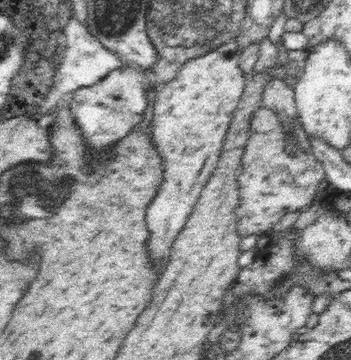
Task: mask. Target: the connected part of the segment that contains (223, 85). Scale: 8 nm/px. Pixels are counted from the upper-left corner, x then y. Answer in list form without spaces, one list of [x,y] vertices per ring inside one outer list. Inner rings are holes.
[[[232,39],[214,51],[208,51],[206,55],[194,57],[194,59],[184,63],[172,81],[164,81],[164,84],[158,87],[157,93],[152,99],[154,109],[152,109],[149,133],[151,143],[154,144],[155,150],[164,161],[162,183],[156,191],[156,197],[152,199],[152,203],[146,209],[146,227],[150,231],[146,245],[148,245],[148,253],[150,253],[152,263],[160,263],[162,259],[166,259],[166,255],[172,249],[174,239],[184,229],[188,217],[194,211],[194,205],[198,203],[198,197],[202,193],[202,185],[208,181],[206,177],[216,167],[216,161],[220,157],[229,123],[245,88],[246,75],[239,66],[240,61],[241,52],[237,42]]]

